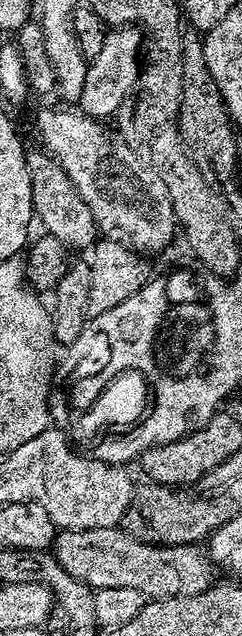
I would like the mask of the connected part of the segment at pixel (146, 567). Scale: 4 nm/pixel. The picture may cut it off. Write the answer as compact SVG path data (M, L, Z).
M123 527L95 528L94 530L67 530L57 535L54 555L57 562L70 573L75 580L80 580L93 590L101 588L130 587L141 591L149 601L186 598L188 595L202 594L217 583L217 565L200 544L147 544L139 535L123 532Z

